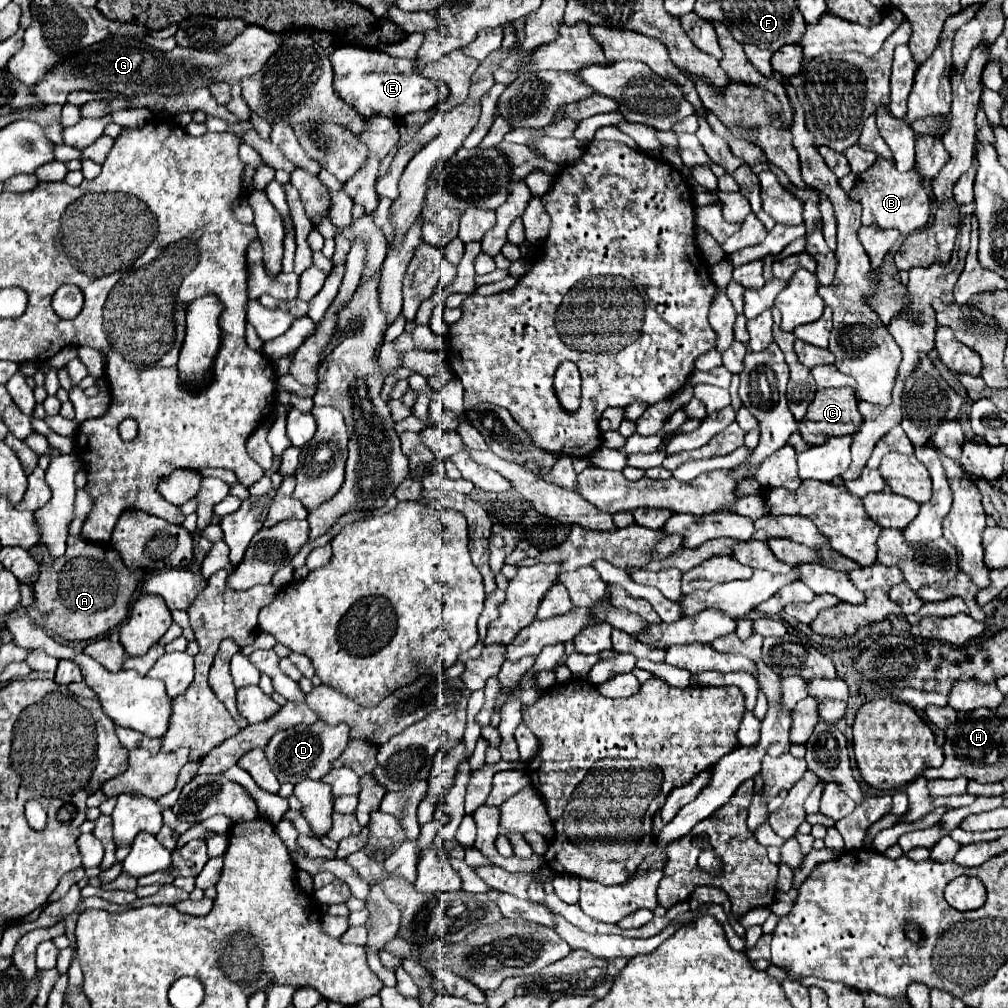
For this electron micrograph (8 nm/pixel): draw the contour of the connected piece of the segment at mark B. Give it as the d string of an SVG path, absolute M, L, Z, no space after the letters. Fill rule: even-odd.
M878 159L866 173L860 173L848 195L852 201L858 201L862 205L864 227L878 225L880 229L898 229L902 235L908 235L926 227L930 219L930 197L922 181L918 181L912 171L900 173L894 163L888 163L884 159Z

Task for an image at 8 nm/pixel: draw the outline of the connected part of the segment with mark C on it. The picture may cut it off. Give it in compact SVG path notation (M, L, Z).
M850 387L820 389L808 407L798 431L810 445L822 445L830 437L854 435L862 425L858 401Z

